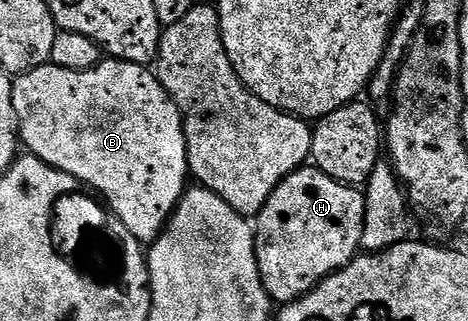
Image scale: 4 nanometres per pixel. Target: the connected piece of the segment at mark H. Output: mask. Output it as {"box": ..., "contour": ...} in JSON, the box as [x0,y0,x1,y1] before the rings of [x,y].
{"box":[254,166,366,305],"contour":[[[314,166],[299,168],[292,176],[286,176],[273,190],[269,202],[259,215],[254,217],[255,257],[259,267],[259,277],[267,295],[276,305],[291,304],[311,292],[327,276],[340,272],[354,260],[363,243],[363,223],[365,222],[366,195],[358,187],[338,184]]]}

